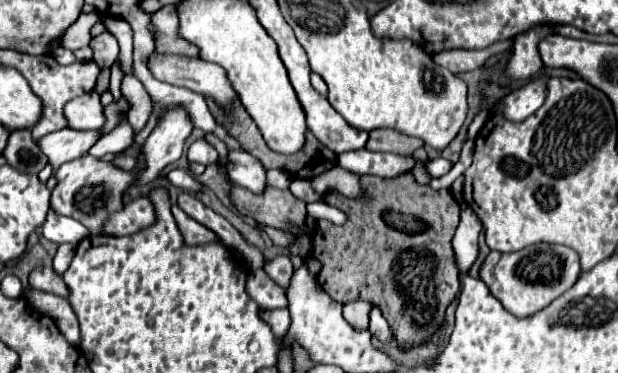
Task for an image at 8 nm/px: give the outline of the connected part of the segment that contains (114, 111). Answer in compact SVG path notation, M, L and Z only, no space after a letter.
M121 97L121 101L119 103L111 103L111 105L107 105L105 107L105 125L99 129L99 131L111 131L117 123L119 123L119 119L121 119L121 113L127 113L127 109L129 109L129 103Z

